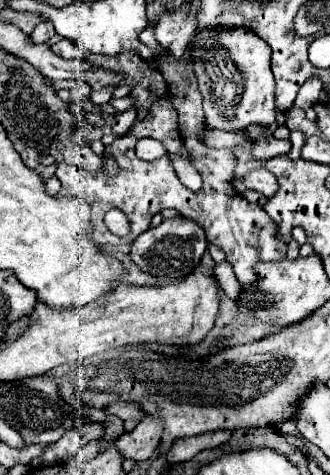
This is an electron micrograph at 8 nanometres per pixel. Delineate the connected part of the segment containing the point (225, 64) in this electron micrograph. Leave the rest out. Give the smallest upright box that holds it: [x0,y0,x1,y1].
[192,29,276,131]

